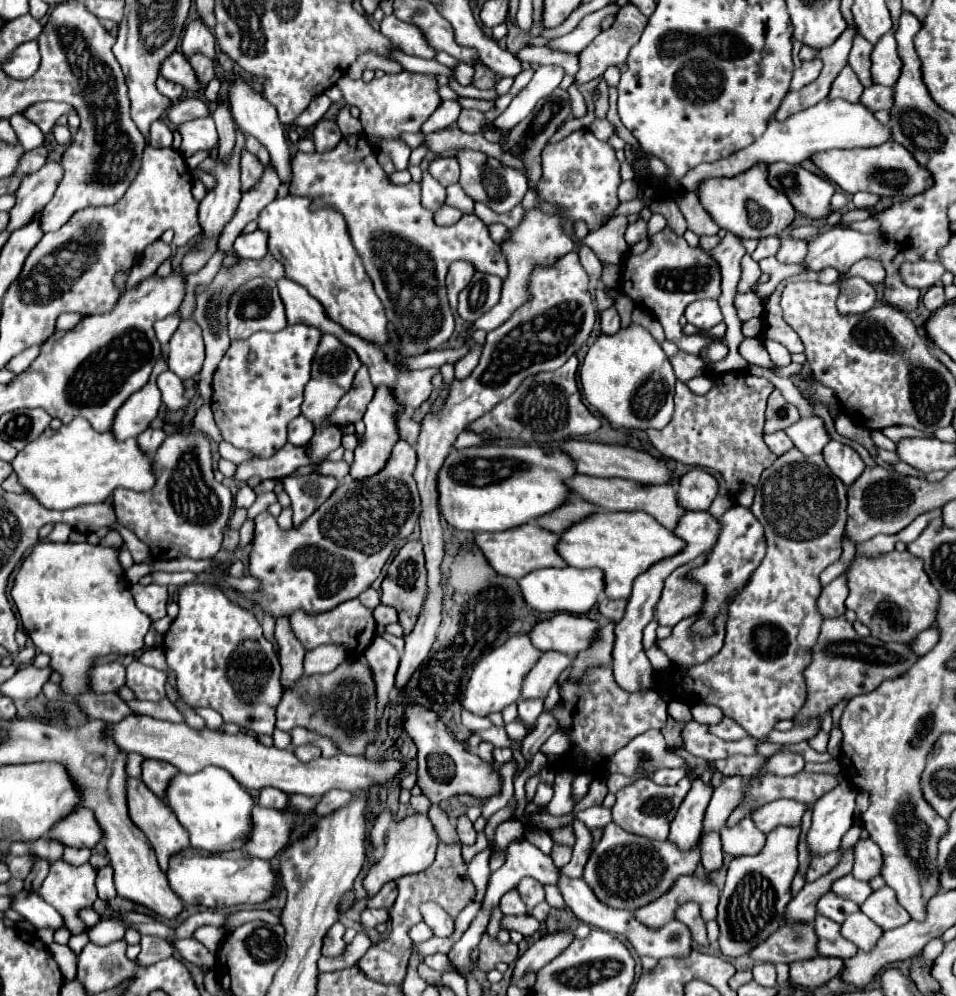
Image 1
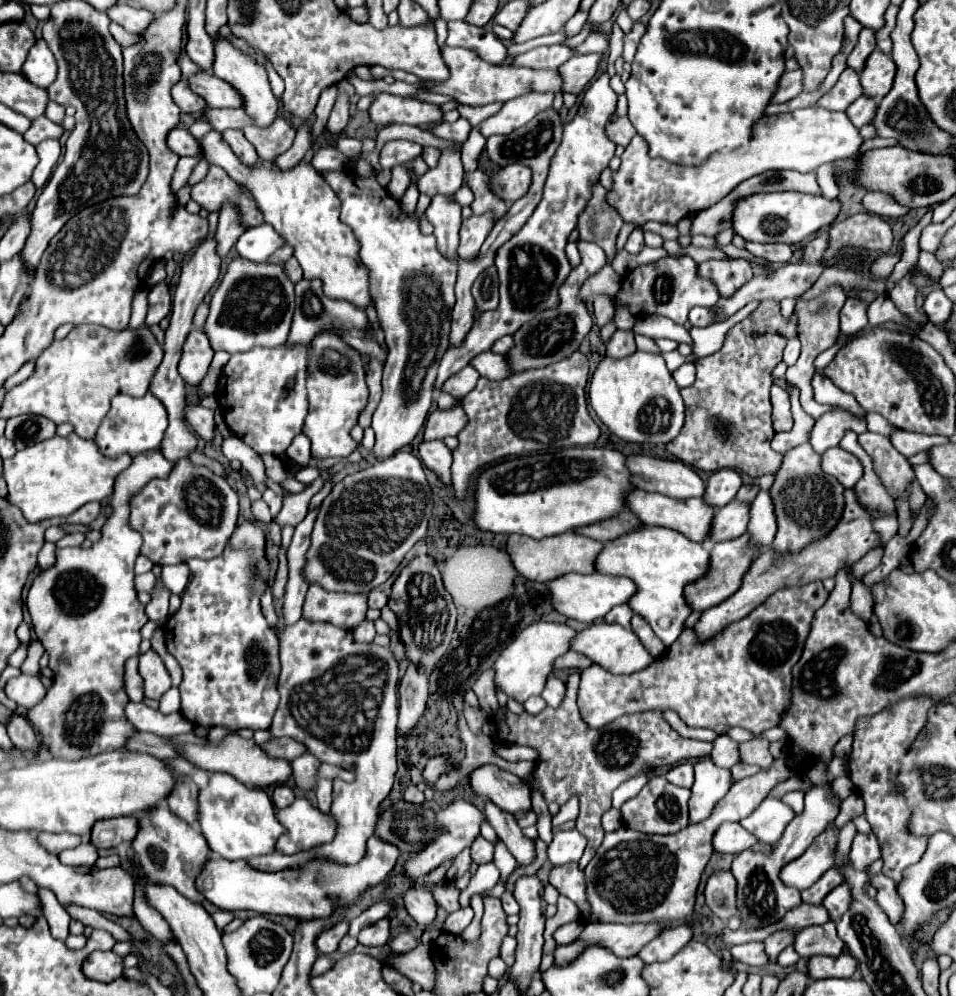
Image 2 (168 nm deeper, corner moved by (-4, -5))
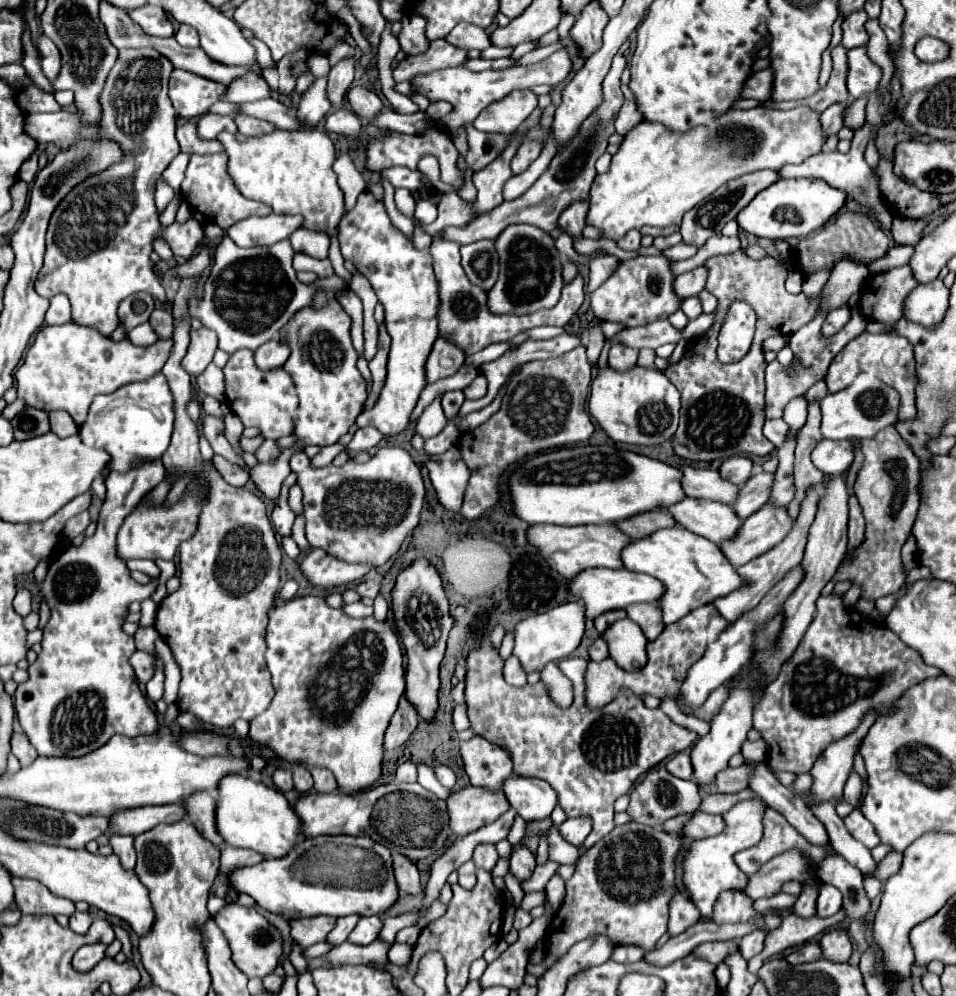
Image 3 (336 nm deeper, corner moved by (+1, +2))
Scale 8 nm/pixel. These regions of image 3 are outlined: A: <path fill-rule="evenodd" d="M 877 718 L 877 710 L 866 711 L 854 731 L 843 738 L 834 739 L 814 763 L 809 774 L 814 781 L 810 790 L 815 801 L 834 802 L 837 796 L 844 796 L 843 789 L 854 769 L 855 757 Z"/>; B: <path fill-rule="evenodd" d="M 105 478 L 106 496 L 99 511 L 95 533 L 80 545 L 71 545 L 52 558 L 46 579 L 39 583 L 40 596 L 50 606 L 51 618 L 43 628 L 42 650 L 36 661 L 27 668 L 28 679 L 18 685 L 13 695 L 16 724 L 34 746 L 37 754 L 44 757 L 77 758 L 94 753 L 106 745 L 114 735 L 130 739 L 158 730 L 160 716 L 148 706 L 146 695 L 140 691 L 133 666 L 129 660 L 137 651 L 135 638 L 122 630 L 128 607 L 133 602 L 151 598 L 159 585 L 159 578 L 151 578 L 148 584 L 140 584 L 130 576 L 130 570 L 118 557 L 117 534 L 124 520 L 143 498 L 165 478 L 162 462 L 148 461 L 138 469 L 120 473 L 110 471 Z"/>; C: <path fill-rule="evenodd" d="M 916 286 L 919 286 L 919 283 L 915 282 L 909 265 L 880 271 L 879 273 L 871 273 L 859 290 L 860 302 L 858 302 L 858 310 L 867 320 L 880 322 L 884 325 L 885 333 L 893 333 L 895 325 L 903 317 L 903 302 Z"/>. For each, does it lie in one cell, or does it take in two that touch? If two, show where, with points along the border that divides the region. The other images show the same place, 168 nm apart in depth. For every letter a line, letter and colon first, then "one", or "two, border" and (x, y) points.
A: one
B: one
C: one

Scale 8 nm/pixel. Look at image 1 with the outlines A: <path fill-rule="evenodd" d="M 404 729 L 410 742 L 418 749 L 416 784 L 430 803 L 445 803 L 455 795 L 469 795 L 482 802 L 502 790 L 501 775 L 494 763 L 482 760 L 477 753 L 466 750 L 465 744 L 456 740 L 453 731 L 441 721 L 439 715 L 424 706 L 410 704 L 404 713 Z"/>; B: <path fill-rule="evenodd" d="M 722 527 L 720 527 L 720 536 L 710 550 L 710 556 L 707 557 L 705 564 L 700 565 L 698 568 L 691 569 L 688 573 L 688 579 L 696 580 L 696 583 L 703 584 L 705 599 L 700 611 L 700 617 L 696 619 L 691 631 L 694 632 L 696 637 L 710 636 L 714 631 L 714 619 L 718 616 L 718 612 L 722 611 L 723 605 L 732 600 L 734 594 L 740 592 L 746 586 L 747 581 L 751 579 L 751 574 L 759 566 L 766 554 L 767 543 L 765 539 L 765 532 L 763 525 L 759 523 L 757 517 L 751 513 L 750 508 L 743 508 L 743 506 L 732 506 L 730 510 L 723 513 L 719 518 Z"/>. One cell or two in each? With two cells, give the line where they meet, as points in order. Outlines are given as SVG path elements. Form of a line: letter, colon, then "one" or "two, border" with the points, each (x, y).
A: one
B: one

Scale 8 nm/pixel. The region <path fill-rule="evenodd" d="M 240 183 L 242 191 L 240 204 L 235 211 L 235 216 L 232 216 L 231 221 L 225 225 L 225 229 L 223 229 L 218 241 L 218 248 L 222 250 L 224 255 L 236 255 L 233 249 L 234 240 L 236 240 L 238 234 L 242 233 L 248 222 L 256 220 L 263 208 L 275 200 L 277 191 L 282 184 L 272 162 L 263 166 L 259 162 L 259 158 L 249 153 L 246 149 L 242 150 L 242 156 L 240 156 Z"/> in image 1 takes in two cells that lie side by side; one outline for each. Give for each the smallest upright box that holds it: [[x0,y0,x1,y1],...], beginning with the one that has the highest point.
[[240,149,264,191],[218,163,282,255]]

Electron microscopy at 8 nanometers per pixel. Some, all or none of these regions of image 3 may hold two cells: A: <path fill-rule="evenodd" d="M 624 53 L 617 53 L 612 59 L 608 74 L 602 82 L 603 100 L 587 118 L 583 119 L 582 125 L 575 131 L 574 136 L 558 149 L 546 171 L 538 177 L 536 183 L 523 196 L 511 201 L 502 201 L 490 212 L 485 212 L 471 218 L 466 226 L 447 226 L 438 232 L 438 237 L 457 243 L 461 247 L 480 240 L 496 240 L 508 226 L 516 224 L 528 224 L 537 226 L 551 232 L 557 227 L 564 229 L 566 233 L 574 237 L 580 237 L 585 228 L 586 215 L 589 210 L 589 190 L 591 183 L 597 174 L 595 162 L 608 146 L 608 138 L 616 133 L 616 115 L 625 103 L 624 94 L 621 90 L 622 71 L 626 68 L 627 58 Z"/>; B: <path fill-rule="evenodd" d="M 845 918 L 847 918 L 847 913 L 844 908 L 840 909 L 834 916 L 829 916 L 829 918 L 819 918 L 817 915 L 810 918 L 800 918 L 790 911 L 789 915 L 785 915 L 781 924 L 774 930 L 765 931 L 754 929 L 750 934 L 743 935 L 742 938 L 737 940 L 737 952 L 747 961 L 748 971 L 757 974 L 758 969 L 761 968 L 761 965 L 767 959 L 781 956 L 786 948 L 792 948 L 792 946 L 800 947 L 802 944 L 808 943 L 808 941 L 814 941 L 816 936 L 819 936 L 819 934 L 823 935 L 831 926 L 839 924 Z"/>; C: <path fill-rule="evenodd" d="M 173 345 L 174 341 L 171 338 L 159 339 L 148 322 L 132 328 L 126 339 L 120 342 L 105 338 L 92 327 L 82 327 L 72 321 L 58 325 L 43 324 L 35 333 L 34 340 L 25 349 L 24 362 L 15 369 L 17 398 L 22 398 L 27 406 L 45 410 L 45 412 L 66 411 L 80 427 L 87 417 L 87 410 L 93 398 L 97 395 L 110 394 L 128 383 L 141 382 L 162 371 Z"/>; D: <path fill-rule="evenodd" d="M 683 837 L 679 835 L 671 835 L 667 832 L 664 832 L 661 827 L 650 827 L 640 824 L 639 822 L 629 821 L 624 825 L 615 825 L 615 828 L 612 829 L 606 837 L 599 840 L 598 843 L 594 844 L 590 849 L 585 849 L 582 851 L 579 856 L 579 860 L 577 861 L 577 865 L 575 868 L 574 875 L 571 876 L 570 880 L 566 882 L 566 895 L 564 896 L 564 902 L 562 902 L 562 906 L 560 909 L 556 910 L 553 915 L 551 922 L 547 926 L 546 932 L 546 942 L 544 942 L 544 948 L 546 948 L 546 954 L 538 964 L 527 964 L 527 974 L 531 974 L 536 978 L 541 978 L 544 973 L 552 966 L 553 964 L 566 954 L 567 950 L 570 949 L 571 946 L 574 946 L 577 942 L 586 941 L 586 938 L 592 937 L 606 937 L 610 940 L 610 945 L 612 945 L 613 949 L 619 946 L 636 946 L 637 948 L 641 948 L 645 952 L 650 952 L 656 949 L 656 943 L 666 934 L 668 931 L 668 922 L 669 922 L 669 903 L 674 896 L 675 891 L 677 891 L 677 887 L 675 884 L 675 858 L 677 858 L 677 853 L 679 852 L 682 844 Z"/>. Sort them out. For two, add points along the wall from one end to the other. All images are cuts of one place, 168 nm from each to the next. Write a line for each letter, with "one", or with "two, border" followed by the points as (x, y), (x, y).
A: two, border (588, 199), (576, 198), (567, 205), (558, 215), (557, 226)
B: two, border (767, 931), (762, 949), (746, 960)
C: two, border (126, 338), (135, 345), (141, 346), (149, 345), (158, 340)
D: one

